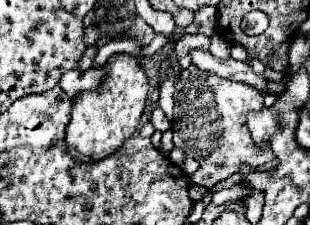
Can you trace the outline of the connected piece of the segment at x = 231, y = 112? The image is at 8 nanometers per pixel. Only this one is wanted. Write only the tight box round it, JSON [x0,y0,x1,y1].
[173,64,275,188]

